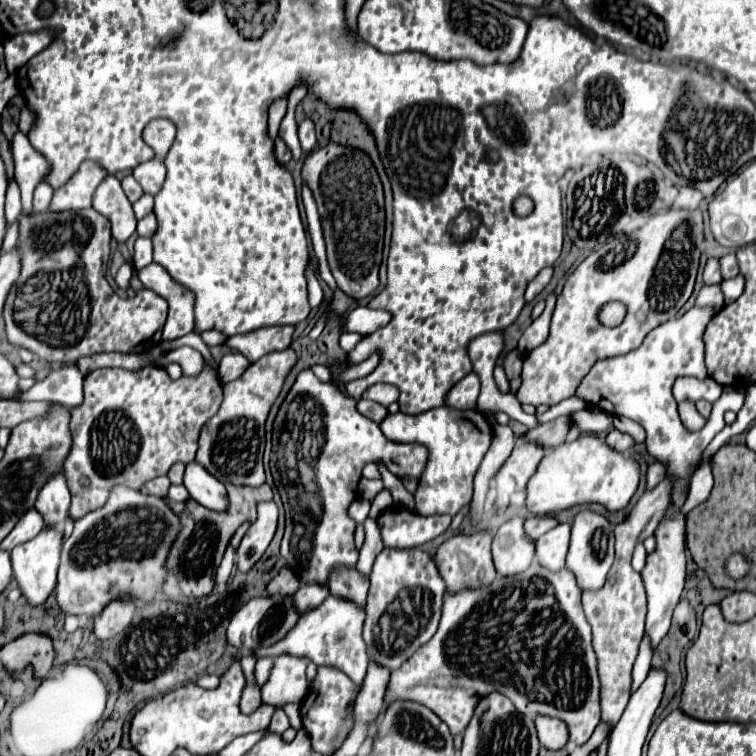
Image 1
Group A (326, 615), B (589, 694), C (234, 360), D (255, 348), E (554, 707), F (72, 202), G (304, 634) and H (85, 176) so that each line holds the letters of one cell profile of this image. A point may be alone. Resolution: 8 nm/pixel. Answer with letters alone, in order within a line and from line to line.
A G
B E
C
D
F H

